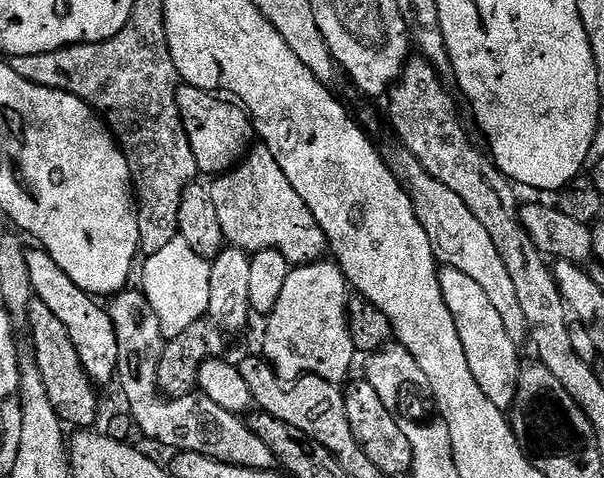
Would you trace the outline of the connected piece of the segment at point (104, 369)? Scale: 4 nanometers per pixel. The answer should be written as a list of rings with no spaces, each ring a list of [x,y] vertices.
[[[37,248],[29,254],[29,271],[33,281],[33,293],[36,301],[47,304],[55,316],[67,328],[67,336],[71,336],[71,344],[75,344],[75,352],[79,352],[79,360],[87,372],[87,376],[94,384],[101,382],[113,382],[117,377],[117,361],[119,360],[119,340],[115,336],[113,321],[108,309],[104,305],[100,306],[98,299],[94,295],[87,294],[80,290],[55,264],[55,260],[44,249]]]

